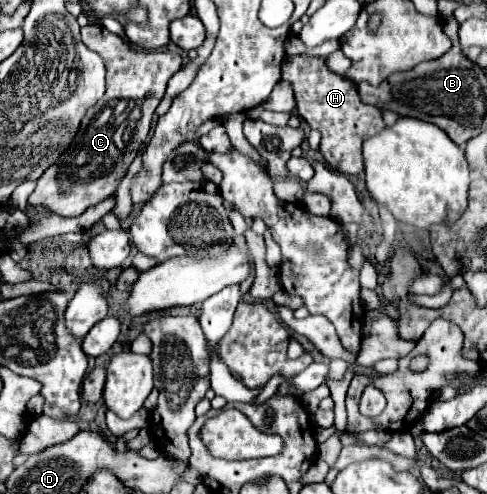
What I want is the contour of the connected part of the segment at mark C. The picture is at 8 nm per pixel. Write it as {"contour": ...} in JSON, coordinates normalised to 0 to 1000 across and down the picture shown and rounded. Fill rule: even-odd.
{"contour":[[[181,49],[168,57],[168,85],[185,101],[209,105],[222,138],[218,190],[177,227],[152,287],[140,296],[127,320],[119,320],[119,328],[86,352],[74,385],[62,393],[57,413],[70,421],[90,421],[82,437],[94,429],[119,437],[164,437],[177,421],[234,393],[263,336],[304,279],[312,235],[337,194],[345,158],[374,138],[370,109],[349,101],[271,105],[246,73],[201,49]]]}

